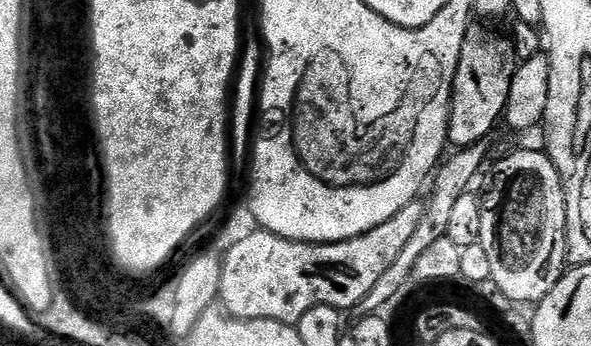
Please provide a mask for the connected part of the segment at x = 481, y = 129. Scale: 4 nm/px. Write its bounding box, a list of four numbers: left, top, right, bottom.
[448,22,517,149]

